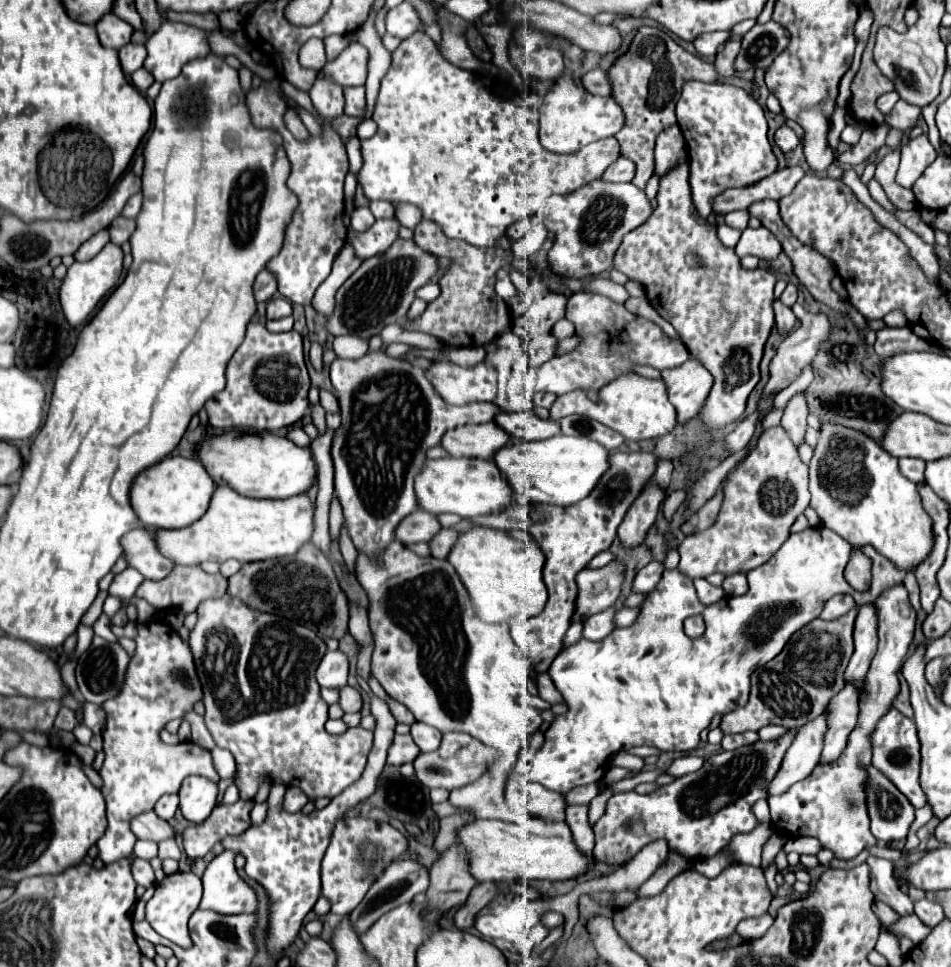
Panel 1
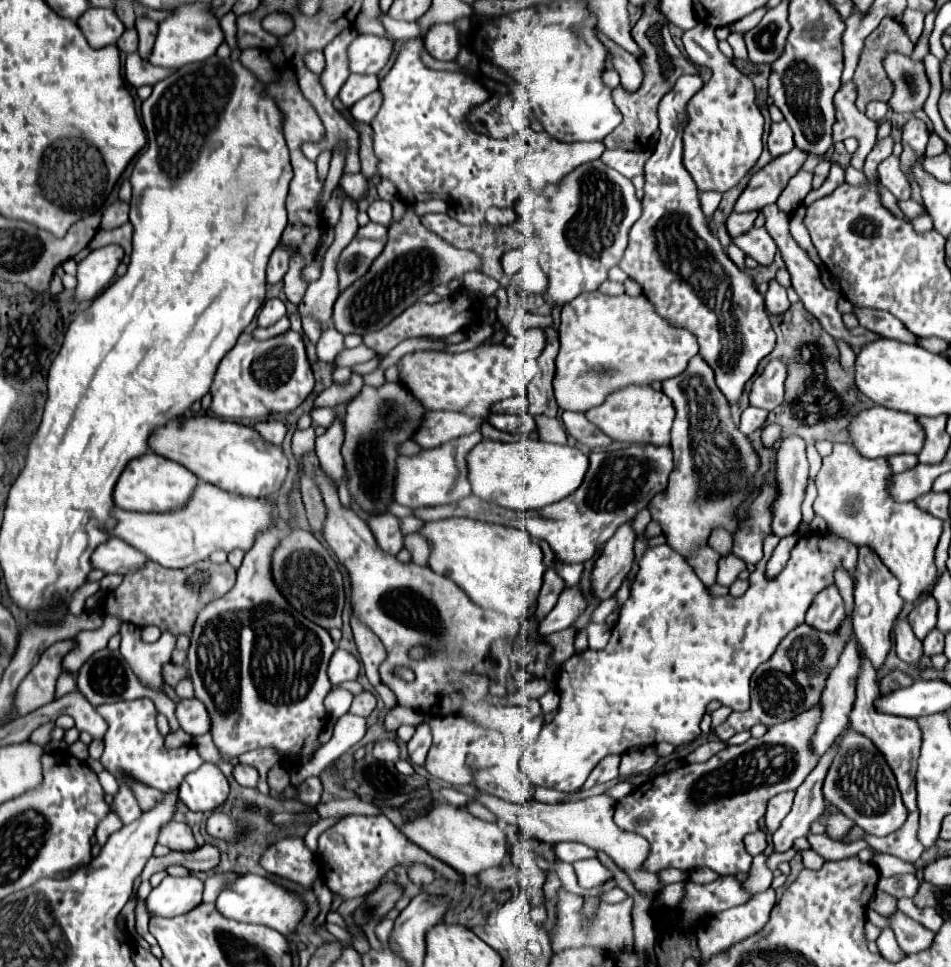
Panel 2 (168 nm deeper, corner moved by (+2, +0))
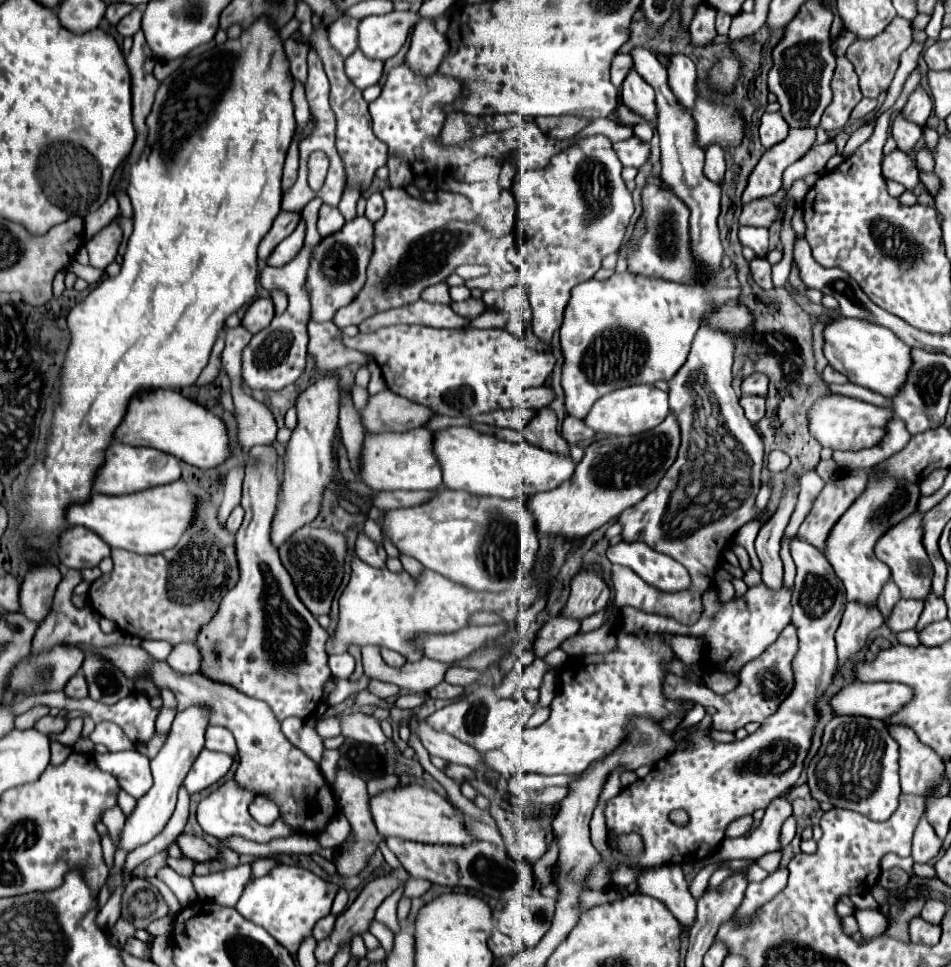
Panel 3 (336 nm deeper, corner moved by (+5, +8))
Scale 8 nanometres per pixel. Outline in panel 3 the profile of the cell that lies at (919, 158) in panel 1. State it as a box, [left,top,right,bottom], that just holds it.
[903,86,933,126]

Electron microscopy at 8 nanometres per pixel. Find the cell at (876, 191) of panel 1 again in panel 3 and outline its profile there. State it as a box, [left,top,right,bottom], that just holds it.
[819,56,863,132]

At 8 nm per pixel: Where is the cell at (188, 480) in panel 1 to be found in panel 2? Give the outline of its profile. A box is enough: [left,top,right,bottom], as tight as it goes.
[114,452,196,512]

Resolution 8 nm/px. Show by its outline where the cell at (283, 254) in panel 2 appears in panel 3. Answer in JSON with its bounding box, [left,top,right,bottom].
[257,210,301,262]

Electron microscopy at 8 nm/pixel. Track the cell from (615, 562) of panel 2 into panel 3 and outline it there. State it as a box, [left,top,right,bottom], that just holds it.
[559,568,611,620]

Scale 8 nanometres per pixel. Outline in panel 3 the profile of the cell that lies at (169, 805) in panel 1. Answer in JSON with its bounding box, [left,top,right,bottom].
[93,750,153,798]

